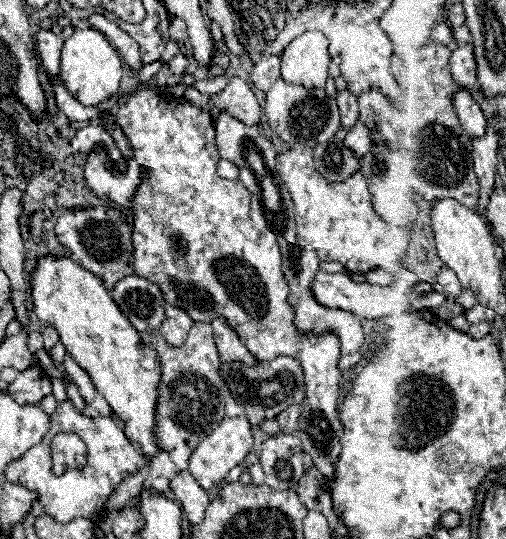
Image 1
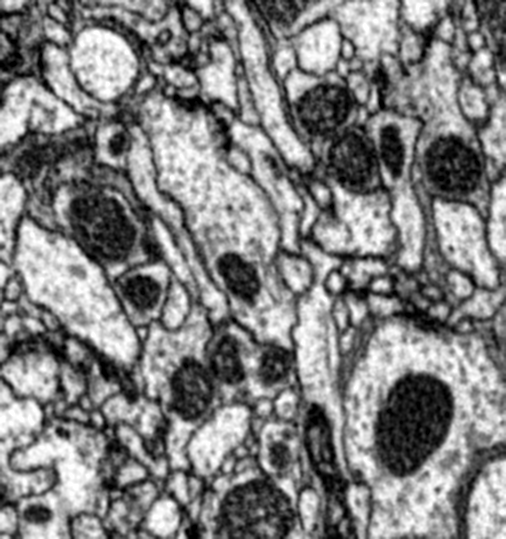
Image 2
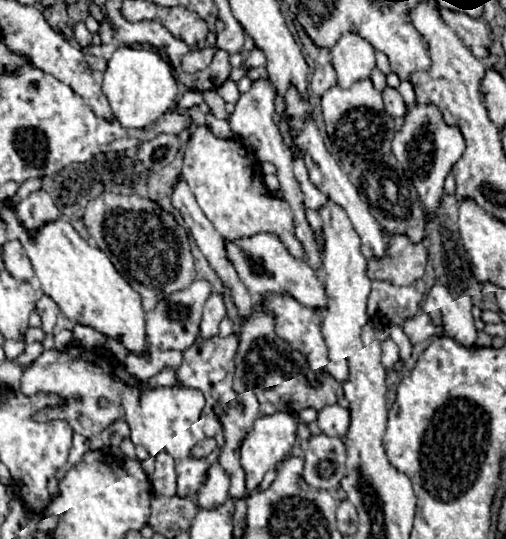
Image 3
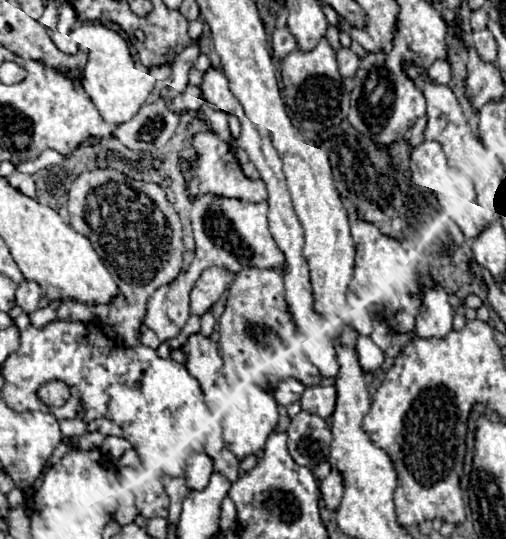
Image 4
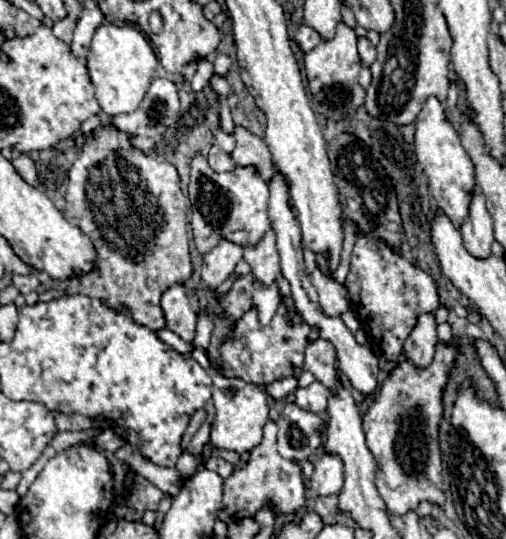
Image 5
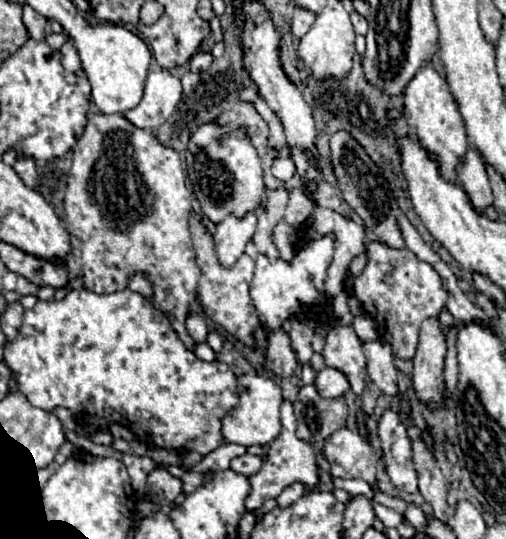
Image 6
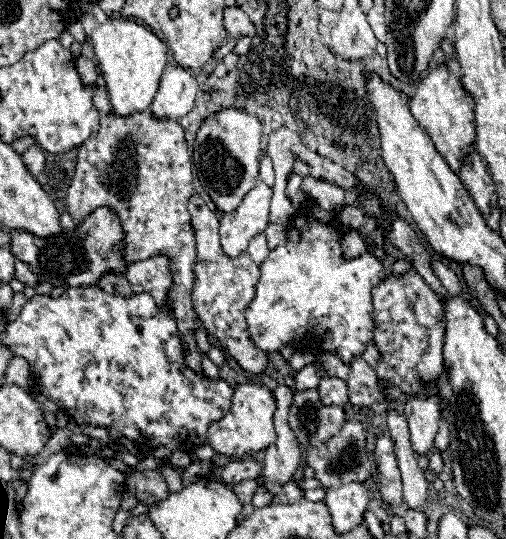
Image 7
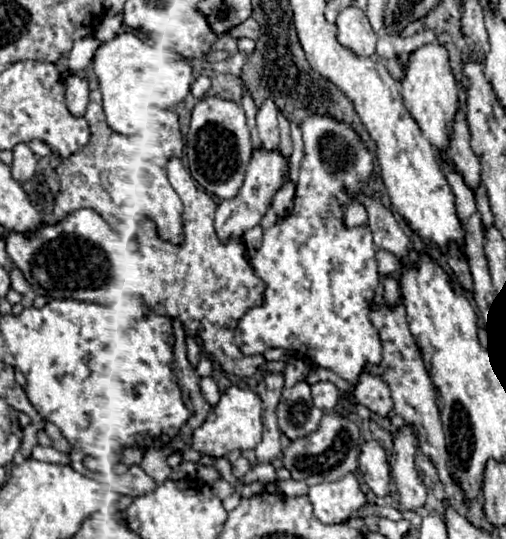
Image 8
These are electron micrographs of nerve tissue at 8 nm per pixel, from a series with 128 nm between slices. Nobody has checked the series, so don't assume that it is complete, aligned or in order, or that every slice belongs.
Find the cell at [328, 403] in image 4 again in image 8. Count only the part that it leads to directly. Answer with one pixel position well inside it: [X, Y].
[325, 395]

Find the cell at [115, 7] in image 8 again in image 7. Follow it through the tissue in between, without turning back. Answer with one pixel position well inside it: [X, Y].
[109, 1]

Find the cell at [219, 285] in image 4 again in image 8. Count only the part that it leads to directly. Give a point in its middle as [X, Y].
[268, 171]

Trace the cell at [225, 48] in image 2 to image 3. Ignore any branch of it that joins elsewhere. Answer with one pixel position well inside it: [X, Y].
[254, 115]

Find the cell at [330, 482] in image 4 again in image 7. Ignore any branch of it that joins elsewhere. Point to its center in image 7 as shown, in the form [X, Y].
[344, 459]

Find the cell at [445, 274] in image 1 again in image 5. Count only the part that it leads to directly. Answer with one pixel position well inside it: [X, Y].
[477, 234]

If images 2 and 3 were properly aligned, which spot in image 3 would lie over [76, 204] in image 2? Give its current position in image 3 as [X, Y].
[105, 225]

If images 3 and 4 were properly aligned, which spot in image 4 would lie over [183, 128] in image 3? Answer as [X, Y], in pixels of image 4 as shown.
[158, 114]

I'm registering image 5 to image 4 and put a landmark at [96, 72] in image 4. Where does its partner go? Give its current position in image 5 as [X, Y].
[89, 63]

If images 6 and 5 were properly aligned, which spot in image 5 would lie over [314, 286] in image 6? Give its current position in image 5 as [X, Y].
[311, 297]

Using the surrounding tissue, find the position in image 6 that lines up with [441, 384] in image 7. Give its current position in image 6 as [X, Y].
[449, 365]

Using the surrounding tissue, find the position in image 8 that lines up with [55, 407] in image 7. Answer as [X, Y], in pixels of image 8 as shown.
[36, 417]

